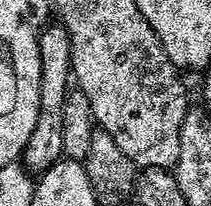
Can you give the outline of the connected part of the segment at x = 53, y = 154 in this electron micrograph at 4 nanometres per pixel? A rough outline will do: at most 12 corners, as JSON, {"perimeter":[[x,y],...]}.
{"perimeter":[[43,27],[40,113],[20,156],[34,177],[63,158],[72,45]]}

